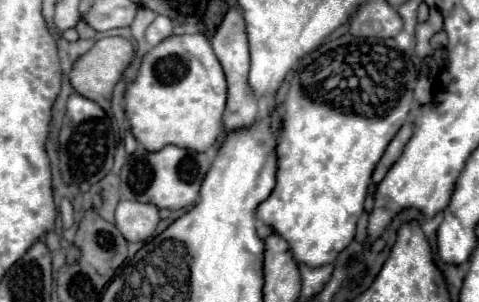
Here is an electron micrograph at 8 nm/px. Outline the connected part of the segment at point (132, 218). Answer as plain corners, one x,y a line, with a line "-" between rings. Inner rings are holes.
120,200
116,208
116,228
128,242
140,242
154,234
160,222
160,210
154,204

